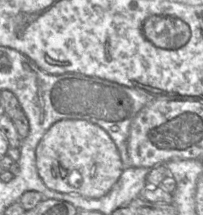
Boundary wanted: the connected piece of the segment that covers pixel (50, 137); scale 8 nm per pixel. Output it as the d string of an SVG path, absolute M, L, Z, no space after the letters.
M81 119L60 120L47 130L36 148L36 167L49 189L87 198L105 196L124 170L118 148L109 134L100 126Z

